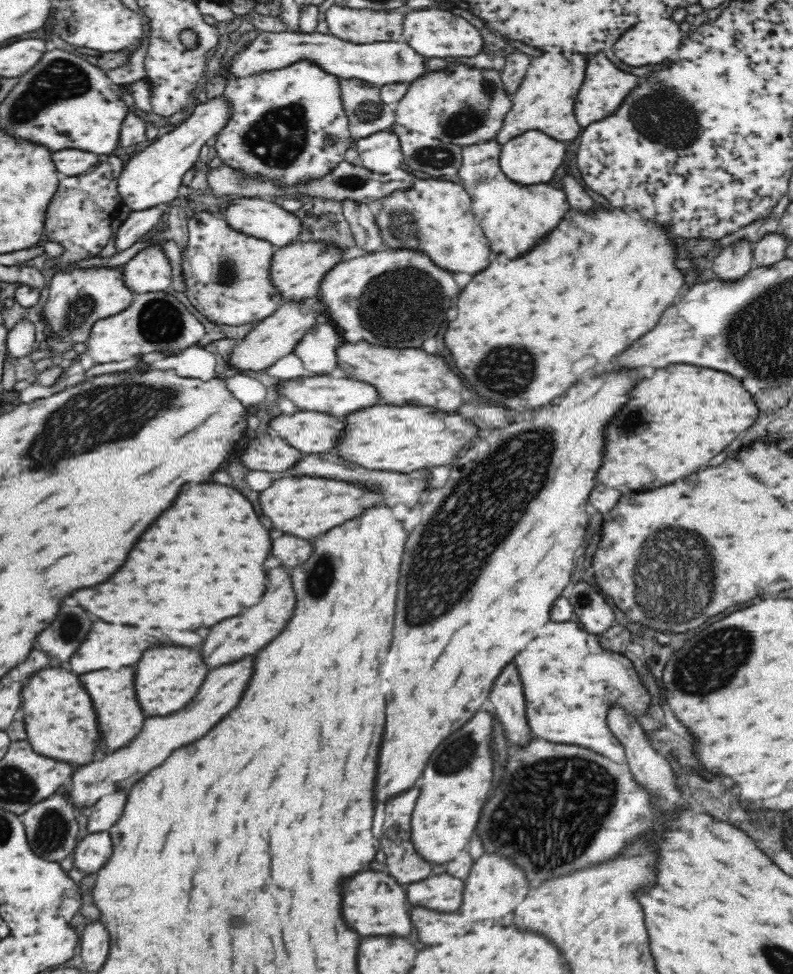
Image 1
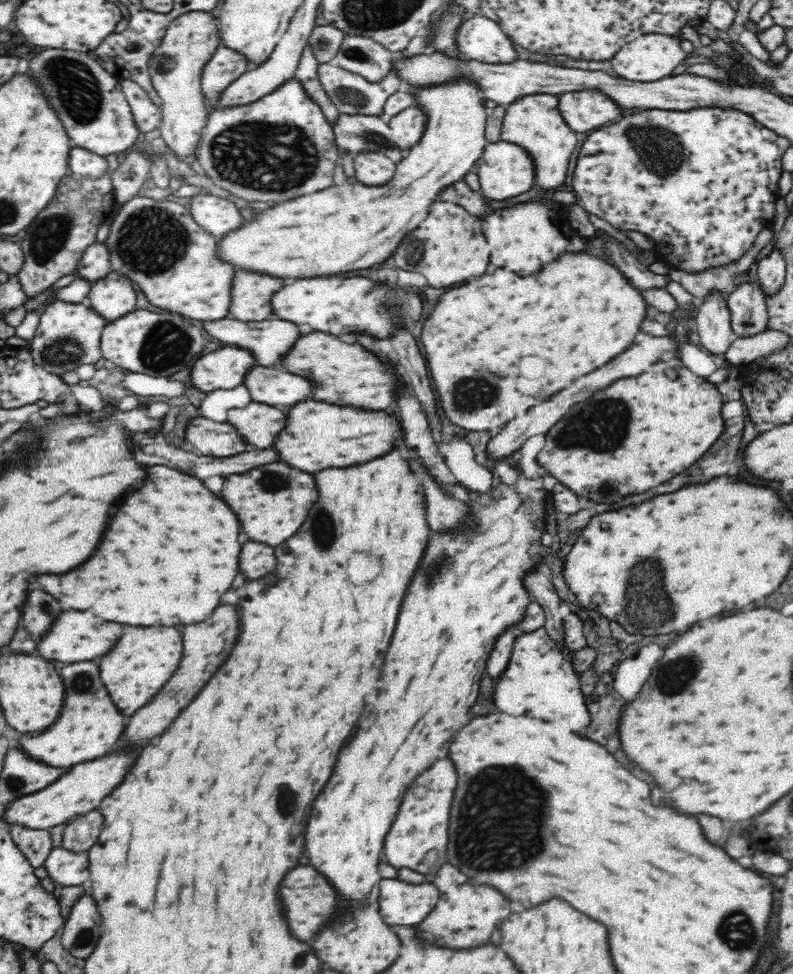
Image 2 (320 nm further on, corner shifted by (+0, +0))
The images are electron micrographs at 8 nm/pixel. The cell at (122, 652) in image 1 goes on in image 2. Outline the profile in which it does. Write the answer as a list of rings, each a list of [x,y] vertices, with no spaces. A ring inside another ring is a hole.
[[[66,610],[66,612],[58,614],[52,628],[42,636],[42,640],[38,642],[38,652],[48,660],[58,660],[58,662],[68,662],[68,664],[82,662],[82,660],[94,660],[94,658],[110,652],[110,648],[114,648],[118,636],[122,636],[122,626],[110,624],[110,622],[100,622],[96,616],[90,616],[88,612]]]

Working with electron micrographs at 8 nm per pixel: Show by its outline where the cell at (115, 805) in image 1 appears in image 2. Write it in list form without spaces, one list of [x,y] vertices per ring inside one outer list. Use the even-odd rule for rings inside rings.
[[[98,809],[78,815],[63,826],[61,847],[73,854],[84,854],[97,843],[103,829]]]

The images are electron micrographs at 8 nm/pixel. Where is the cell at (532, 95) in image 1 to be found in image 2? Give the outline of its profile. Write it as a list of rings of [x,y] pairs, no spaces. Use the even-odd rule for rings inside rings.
[[[533,94],[523,96],[505,109],[500,141],[526,149],[534,163],[534,186],[541,191],[556,191],[568,176],[568,163],[576,150],[576,133],[570,129],[558,111],[558,96]]]

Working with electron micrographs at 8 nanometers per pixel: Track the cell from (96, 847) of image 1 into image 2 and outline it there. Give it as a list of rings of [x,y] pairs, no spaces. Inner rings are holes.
[[[61,846],[53,848],[42,866],[54,884],[87,886],[89,880],[89,854],[73,854]]]

